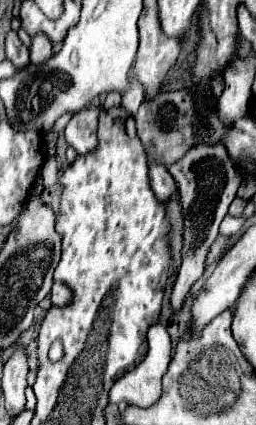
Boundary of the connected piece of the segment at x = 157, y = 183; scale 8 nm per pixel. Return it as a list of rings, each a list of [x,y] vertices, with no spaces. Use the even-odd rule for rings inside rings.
[[[150,166],[150,183],[160,202],[170,202],[178,192],[174,179],[164,166]]]

